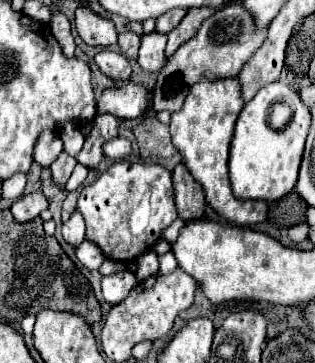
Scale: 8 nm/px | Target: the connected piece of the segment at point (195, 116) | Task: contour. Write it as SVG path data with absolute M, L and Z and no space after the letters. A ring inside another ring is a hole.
M225 78L225 80L201 80L191 88L191 92L185 98L185 104L179 112L173 114L169 130L173 146L181 152L183 164L195 176L195 180L201 184L205 192L205 202L229 224L235 226L253 226L267 220L269 206L263 200L237 200L231 192L229 176L227 176L227 158L231 148L231 138L235 130L235 120L243 108L241 96L239 96L239 80L237 78Z

